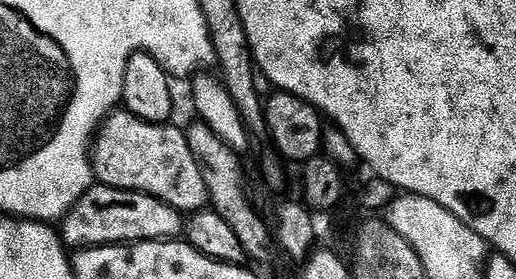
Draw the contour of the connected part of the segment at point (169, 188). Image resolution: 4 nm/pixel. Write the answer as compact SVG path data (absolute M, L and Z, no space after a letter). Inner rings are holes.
M124 108L110 113L109 117L97 126L91 142L94 179L102 186L110 186L116 190L134 190L158 198L160 202L165 202L182 212L206 209L209 206L209 193L203 180L201 165L191 152L189 141L185 138L185 130L173 125L145 122Z

